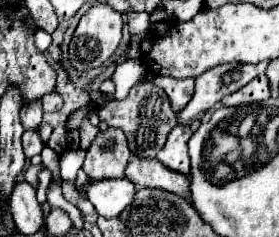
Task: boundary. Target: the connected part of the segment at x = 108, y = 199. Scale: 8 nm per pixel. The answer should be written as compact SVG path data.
M104 179L92 181L90 185L80 185L86 199L96 207L96 213L102 217L116 217L132 201L136 187L128 179Z

